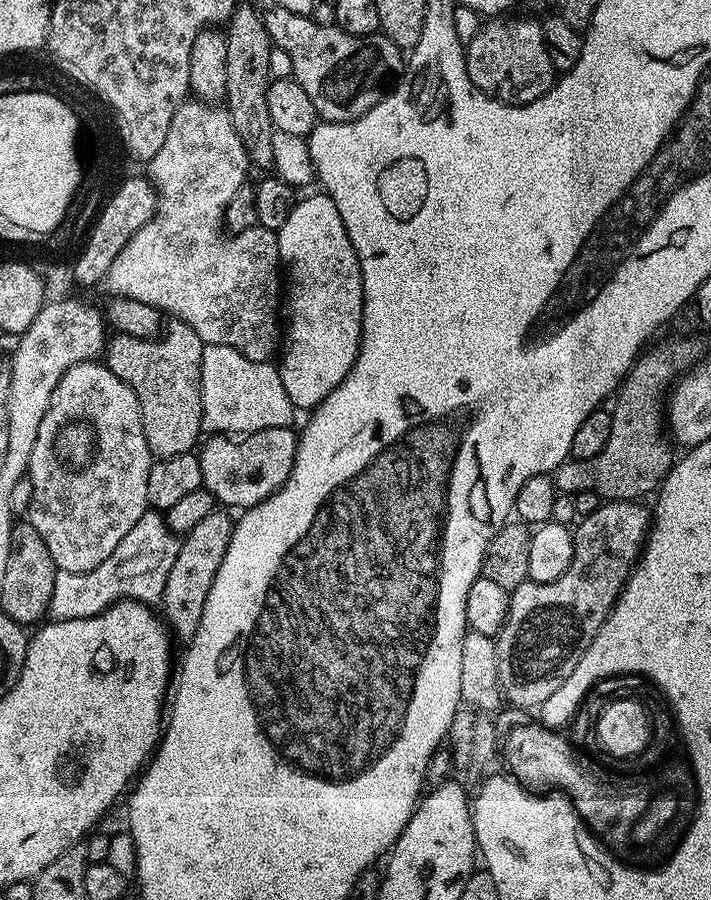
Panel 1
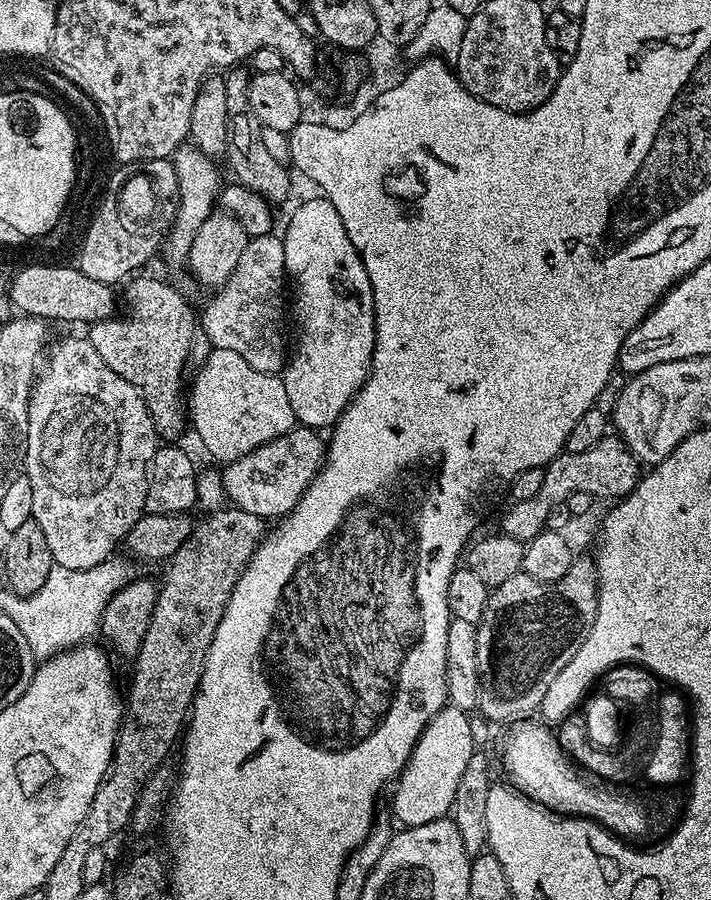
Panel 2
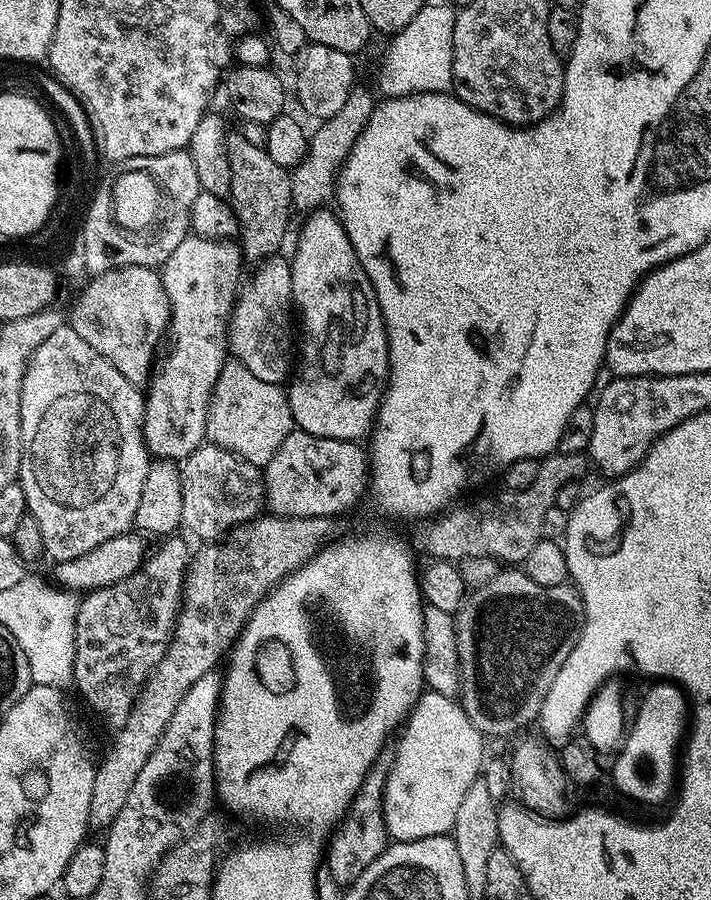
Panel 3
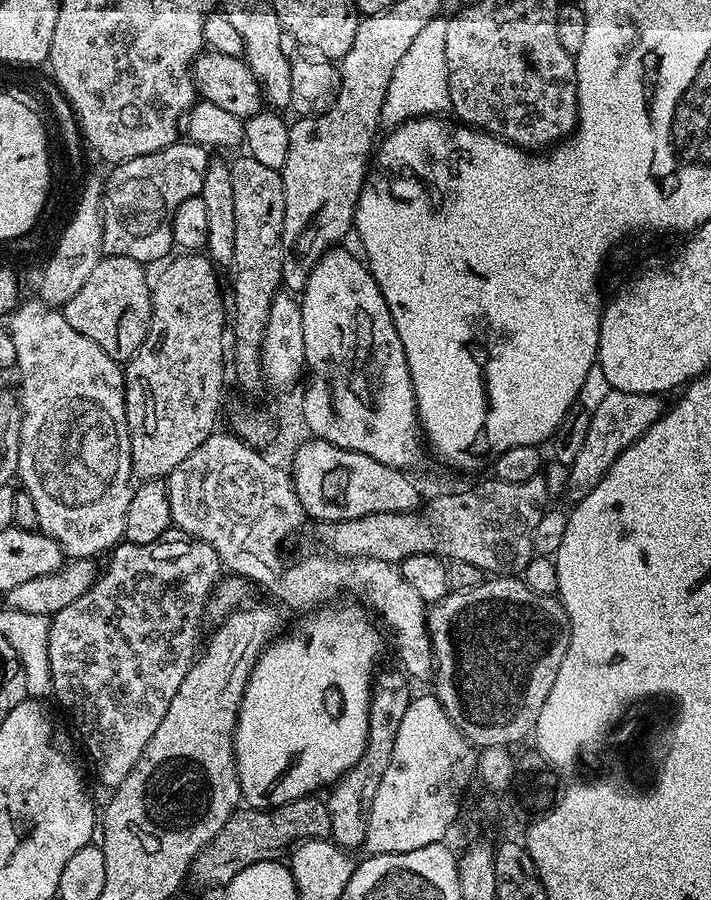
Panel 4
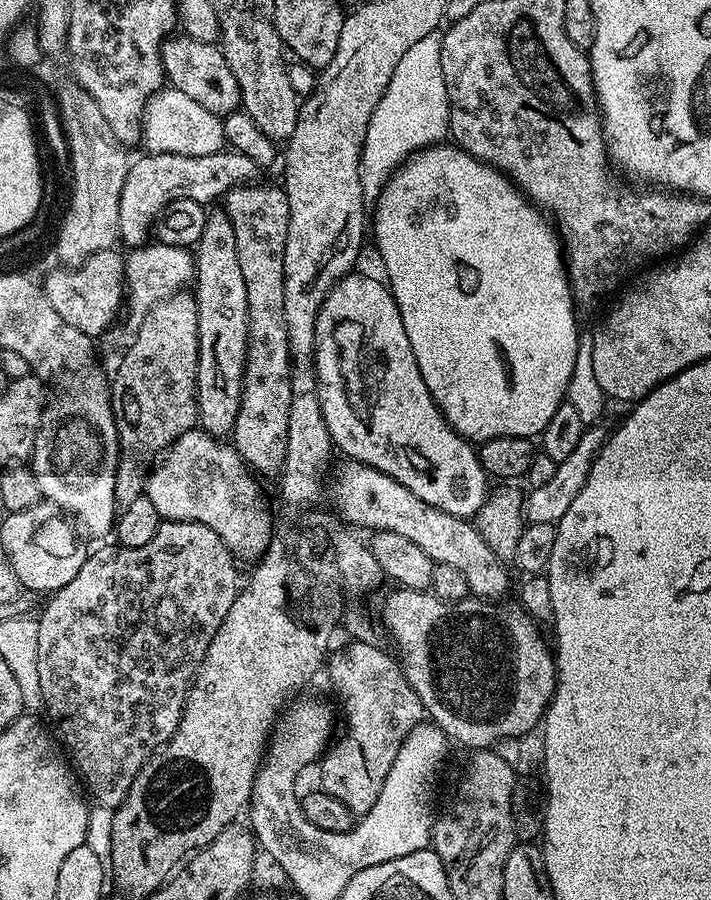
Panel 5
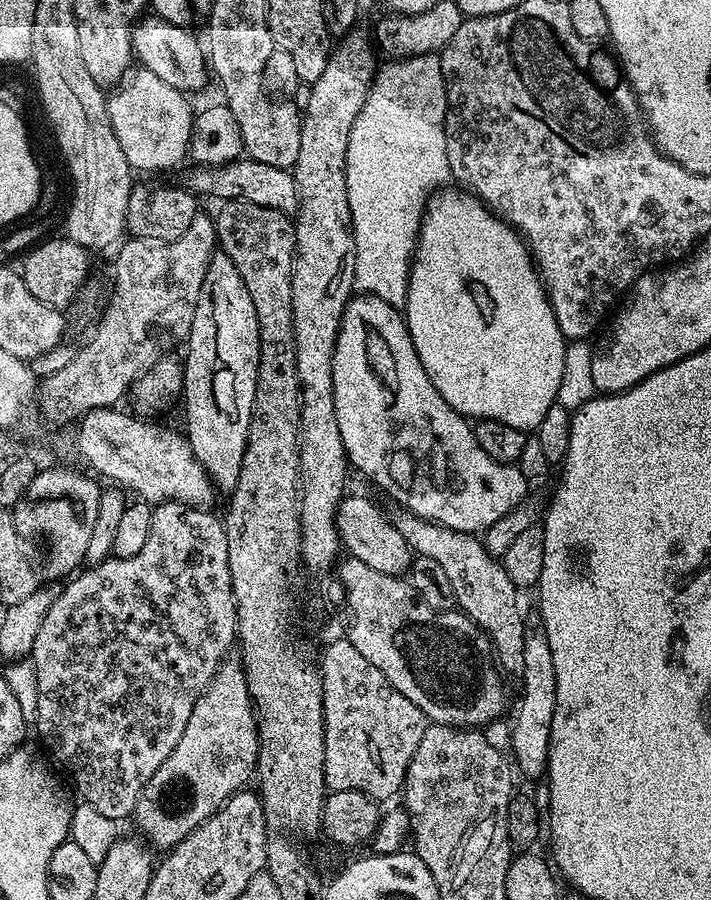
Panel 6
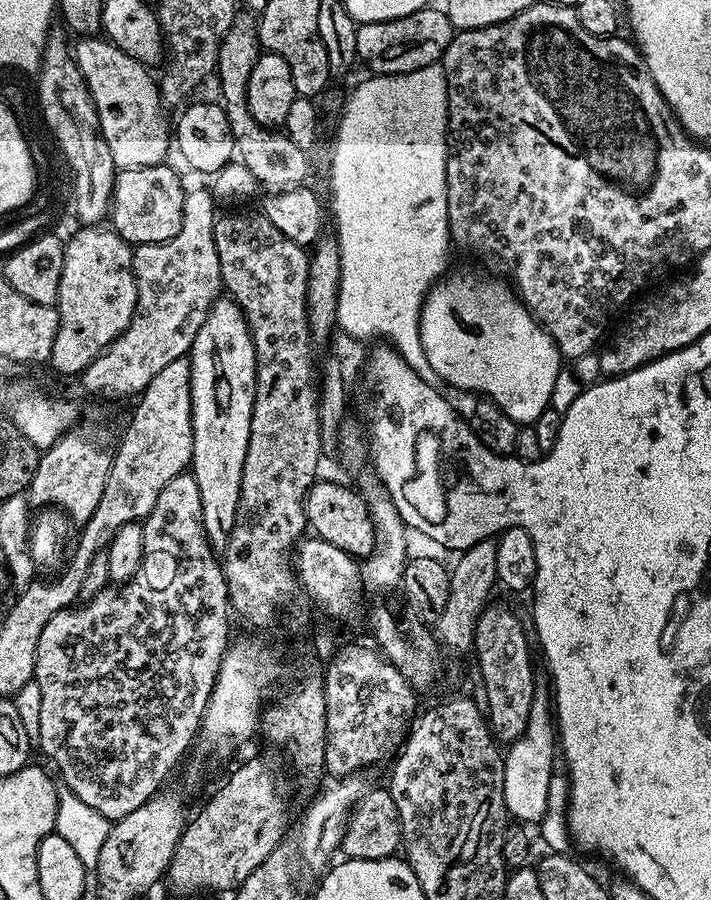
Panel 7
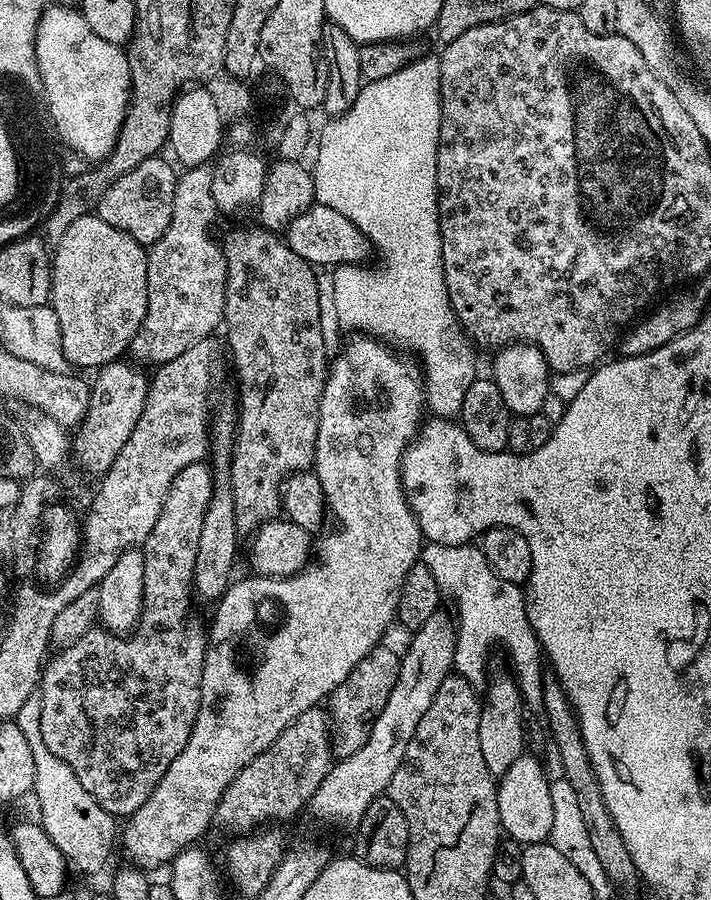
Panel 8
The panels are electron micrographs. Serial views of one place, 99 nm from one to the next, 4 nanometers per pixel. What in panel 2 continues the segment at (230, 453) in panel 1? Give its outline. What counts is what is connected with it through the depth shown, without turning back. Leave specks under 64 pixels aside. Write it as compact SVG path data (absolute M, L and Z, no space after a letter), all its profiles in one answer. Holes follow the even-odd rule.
M295 426L288 433L258 446L253 452L230 461L223 465L220 472L220 480L224 483L224 495L235 507L246 510L246 514L254 514L261 518L276 516L283 518L294 510L294 506L302 498L302 494L312 484L317 472L320 471L326 459L326 444L322 439L321 433L311 428Z

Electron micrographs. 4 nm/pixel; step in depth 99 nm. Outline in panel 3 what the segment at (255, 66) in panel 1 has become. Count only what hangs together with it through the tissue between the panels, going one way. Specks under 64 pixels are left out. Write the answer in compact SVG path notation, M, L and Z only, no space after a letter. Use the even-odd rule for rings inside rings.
M241 134L229 135L226 140L226 151L230 158L230 186L232 194L230 203L240 224L238 243L243 259L263 262L279 253L284 244L284 235L288 232L288 219L294 213L292 202L292 177L289 169L278 166L266 149L248 142Z

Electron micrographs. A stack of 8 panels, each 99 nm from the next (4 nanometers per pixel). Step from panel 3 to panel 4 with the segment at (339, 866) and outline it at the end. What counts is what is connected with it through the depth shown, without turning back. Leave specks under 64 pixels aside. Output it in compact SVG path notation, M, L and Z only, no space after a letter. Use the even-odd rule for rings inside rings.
M381 671L375 677L372 686L372 701L370 702L370 718L368 719L368 741L366 750L362 750L362 758L354 762L352 769L335 784L331 785L326 796L326 803L330 810L333 844L345 850L360 848L367 838L368 816L371 814L371 804L381 785L386 766L390 763L394 751L394 742L398 733L398 726L405 717L406 708L410 701L408 694L409 677L403 671Z

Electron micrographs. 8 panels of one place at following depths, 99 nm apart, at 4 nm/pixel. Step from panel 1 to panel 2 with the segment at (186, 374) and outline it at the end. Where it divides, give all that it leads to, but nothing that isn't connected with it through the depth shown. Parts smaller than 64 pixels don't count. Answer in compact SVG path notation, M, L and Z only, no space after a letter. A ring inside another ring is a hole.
M139 276L126 284L128 317L120 314L111 320L99 320L87 329L86 338L94 350L98 350L102 362L140 392L157 437L164 442L176 442L184 426L186 430L184 367L188 364L196 332L198 336L198 316L195 311L192 313L187 298L174 285L152 276Z

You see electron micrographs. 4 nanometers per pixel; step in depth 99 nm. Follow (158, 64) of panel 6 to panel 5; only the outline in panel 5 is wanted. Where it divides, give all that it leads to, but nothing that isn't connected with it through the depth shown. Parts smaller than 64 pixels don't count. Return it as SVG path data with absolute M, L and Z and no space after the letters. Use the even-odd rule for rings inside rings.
M183 34L173 35L160 47L160 57L164 67L164 75L171 87L182 90L189 98L194 98L198 106L206 106L221 118L241 107L238 78L234 78L230 66L226 66L224 53L216 44L198 42Z

